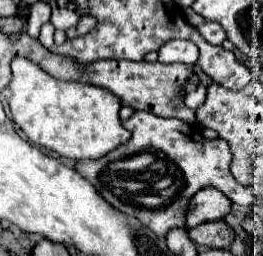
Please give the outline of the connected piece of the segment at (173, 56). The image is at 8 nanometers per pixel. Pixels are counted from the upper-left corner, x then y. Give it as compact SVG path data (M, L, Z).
M172 39L158 51L160 63L186 63L194 65L198 61L198 47L192 41Z

